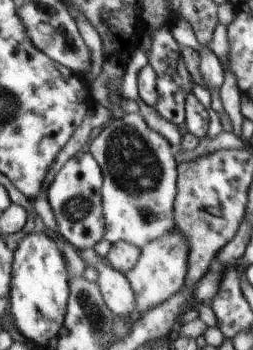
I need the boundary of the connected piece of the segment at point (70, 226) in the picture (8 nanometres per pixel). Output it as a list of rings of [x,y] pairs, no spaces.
[[[80,152],[60,170],[48,192],[56,212],[60,233],[80,249],[94,249],[106,239],[107,219],[104,213],[104,184],[107,181],[103,166],[93,152]]]

